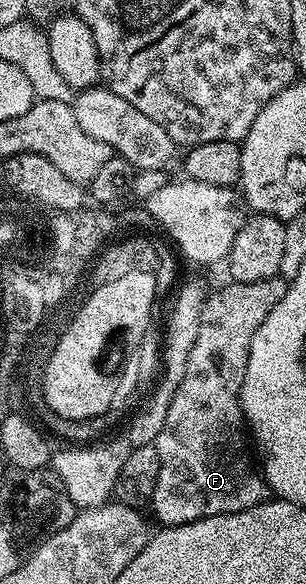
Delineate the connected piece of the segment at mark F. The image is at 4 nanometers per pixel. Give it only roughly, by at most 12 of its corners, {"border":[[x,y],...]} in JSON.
{"border":[[288,278],[204,300],[154,444],[160,526],[268,500],[239,392]]}

